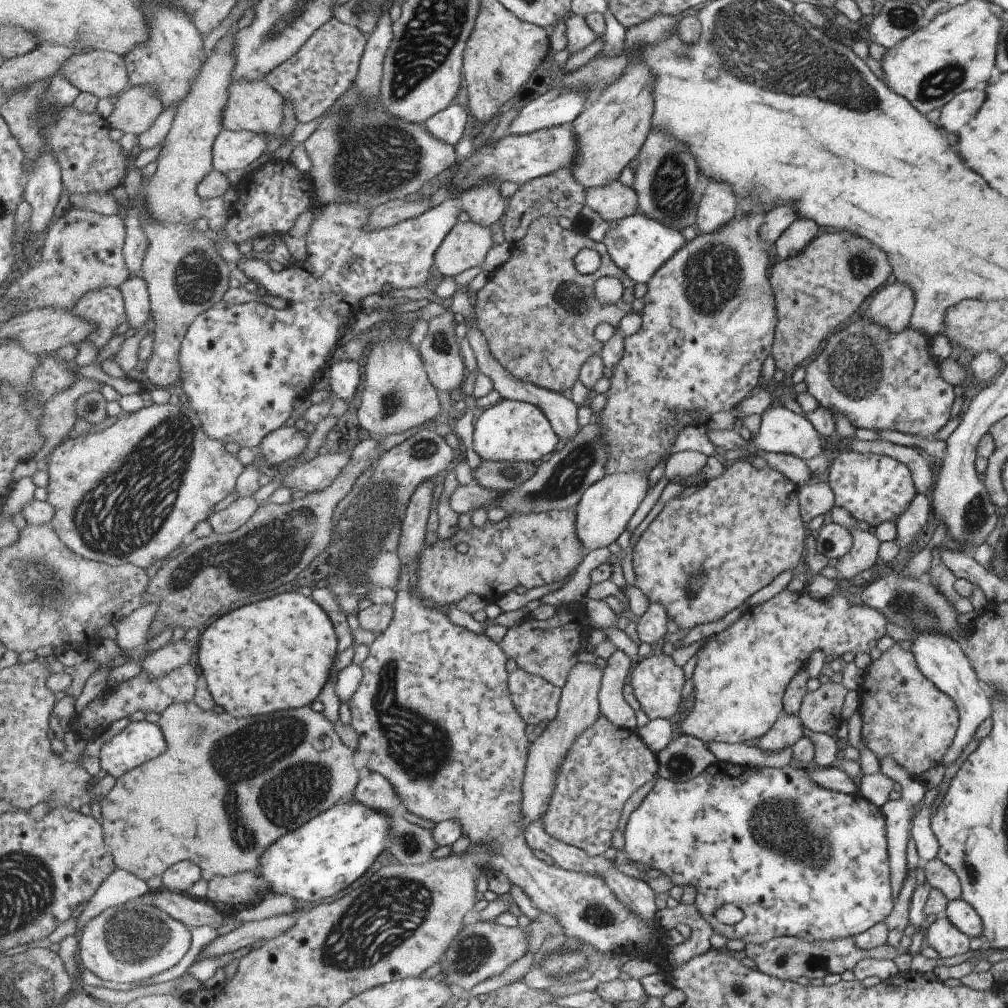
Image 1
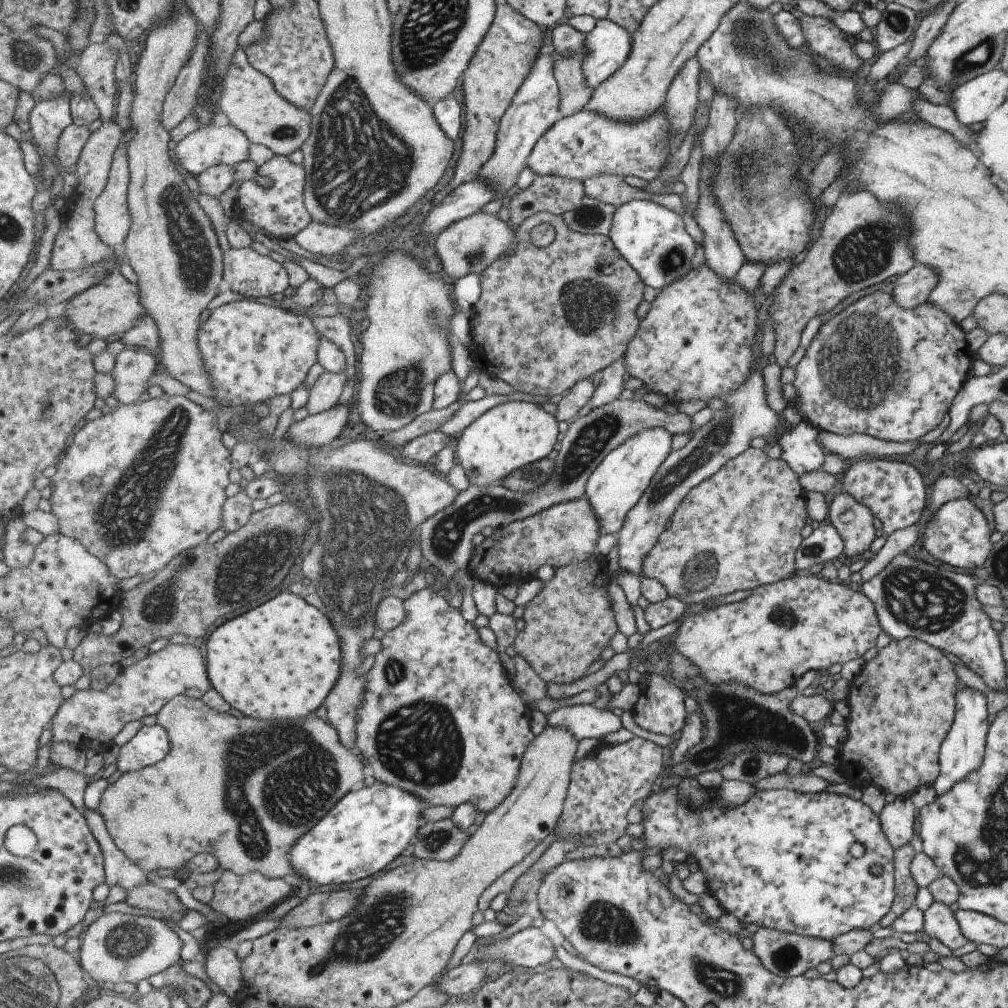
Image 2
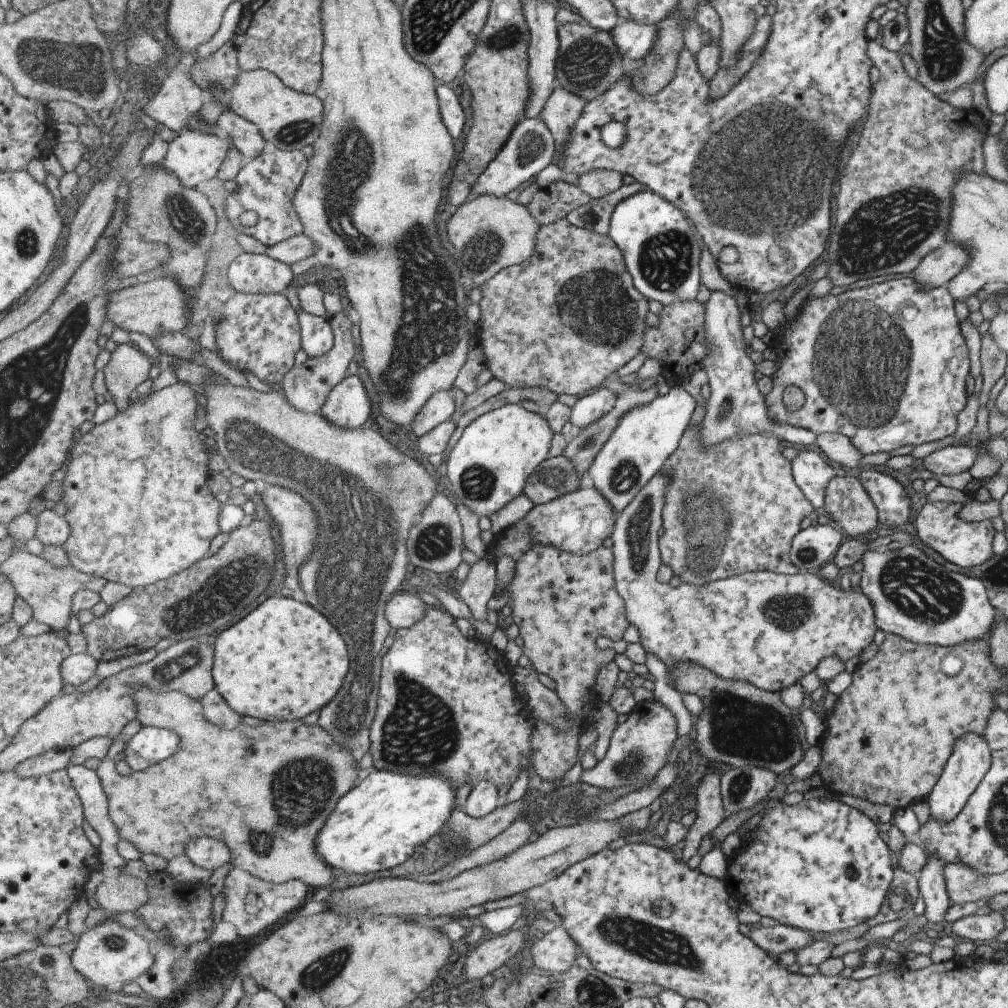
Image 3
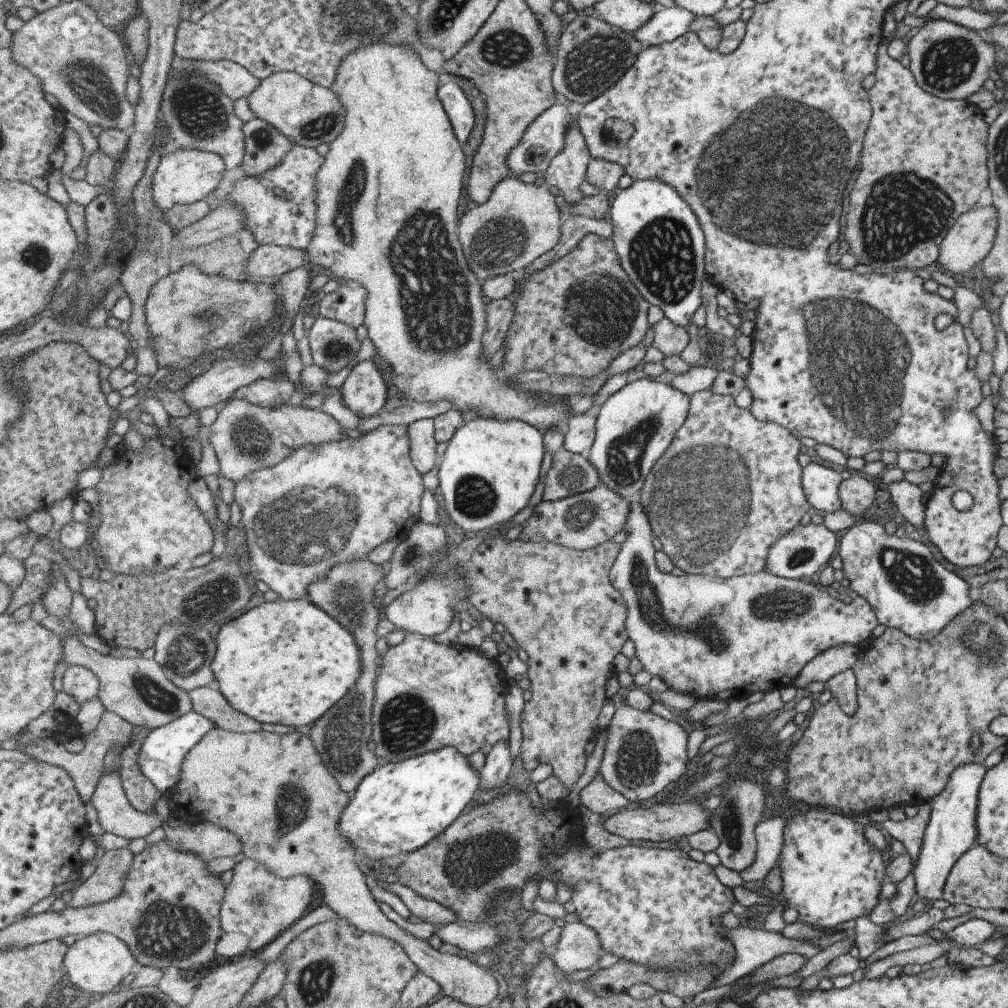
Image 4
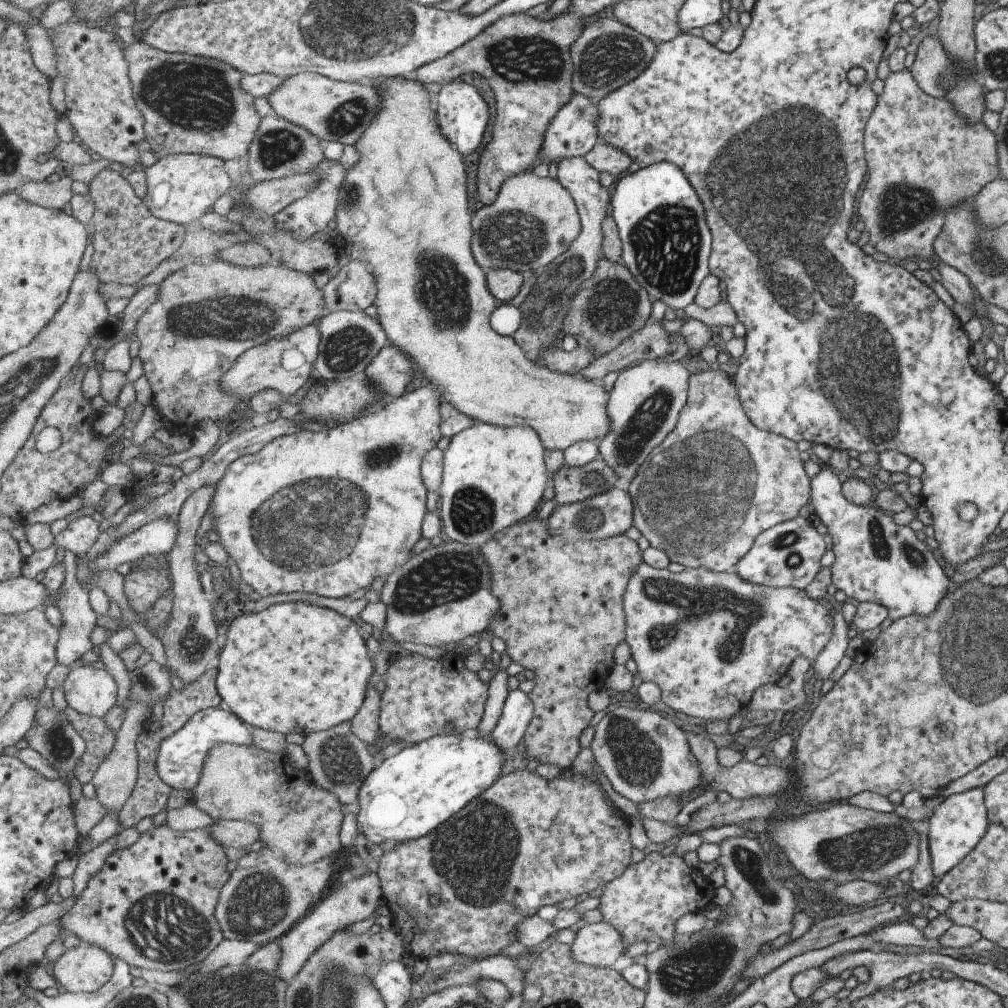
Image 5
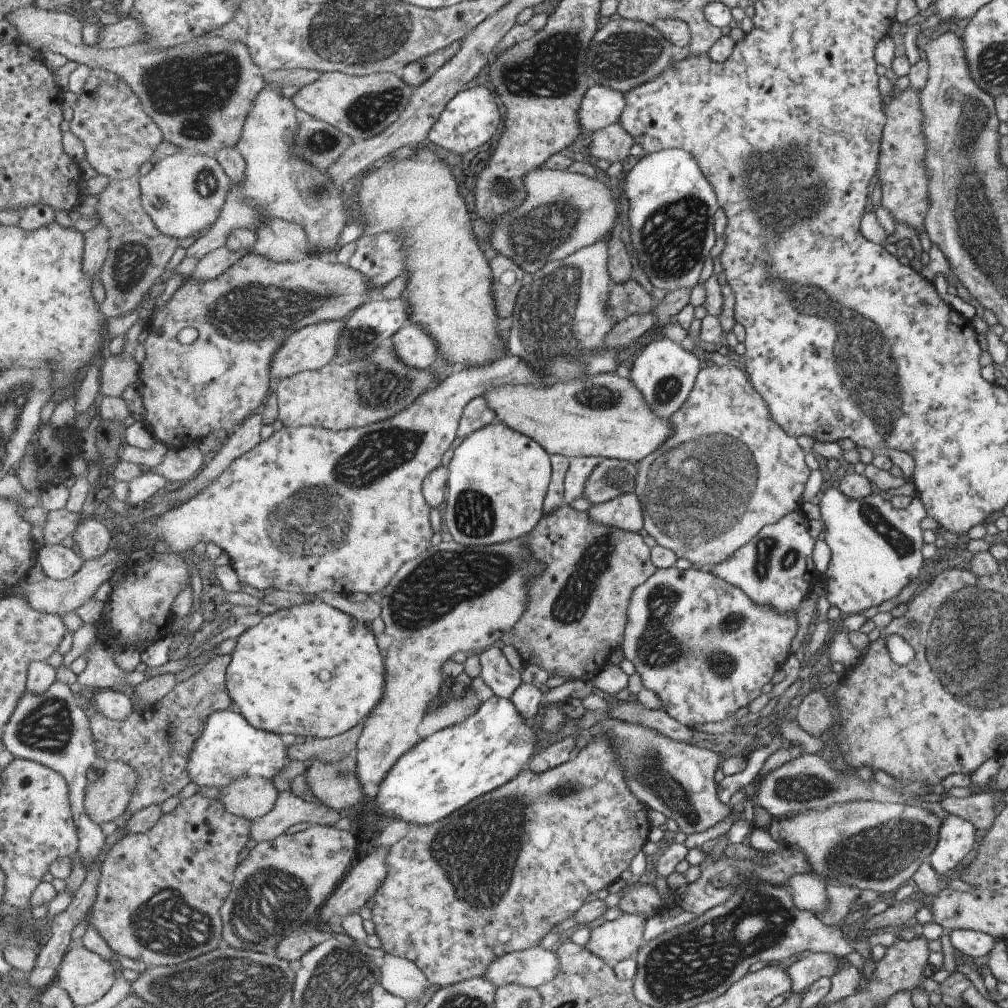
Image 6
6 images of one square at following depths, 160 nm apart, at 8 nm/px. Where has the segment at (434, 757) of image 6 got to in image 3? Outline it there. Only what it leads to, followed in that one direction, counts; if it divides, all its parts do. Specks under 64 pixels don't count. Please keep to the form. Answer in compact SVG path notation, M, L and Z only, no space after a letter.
M375 768L352 791L347 792L331 812L329 820L319 830L316 851L330 867L355 874L371 874L392 870L413 856L413 848L425 844L431 836L439 834L455 811L457 786L442 775L408 775Z

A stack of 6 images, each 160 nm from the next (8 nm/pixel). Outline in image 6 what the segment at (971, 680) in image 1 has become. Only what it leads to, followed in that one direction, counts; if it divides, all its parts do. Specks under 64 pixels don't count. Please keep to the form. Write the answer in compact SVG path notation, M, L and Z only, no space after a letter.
M948 814L940 822L938 839L928 856L928 863L938 875L945 876L968 858L978 838L971 822Z

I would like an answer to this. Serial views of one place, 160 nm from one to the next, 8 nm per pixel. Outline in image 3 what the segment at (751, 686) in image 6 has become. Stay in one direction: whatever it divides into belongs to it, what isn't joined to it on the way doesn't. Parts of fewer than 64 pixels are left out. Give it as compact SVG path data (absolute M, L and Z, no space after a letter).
M657 471L643 488L636 494L636 498L621 511L616 518L614 531L610 538L612 540L611 552L614 556L612 577L615 581L616 591L624 599L624 613L634 627L637 627L640 634L640 645L645 651L651 652L663 662L668 670L681 661L691 661L705 667L718 677L727 680L747 681L753 686L764 691L782 691L784 688L792 684L799 683L806 674L813 672L819 661L827 657L837 657L839 660L846 661L850 658L857 657L858 654L867 648L872 642L873 634L875 634L876 626L874 614L869 599L861 592L853 592L853 590L837 590L835 586L831 586L827 580L821 579L815 572L797 572L792 575L784 575L783 573L774 573L771 571L749 571L726 579L711 581L705 586L696 587L681 582L676 588L671 588L667 583L661 583L657 580L657 570L660 565L660 552L658 551L657 532L662 527L662 508L664 505L664 496L668 483L672 478L667 474Z

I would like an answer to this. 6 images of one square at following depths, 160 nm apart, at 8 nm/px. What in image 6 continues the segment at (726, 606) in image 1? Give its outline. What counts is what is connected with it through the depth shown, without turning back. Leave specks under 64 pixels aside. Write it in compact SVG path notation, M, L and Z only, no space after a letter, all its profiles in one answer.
M708 363L701 365L685 402L668 418L668 424L672 429L672 435L669 435L668 439L665 439L651 454L644 456L636 463L636 476L631 492L637 492L641 504L643 530L655 540L657 545L672 550L676 554L676 558L685 558L691 562L693 568L709 571L711 566L731 556L741 545L755 536L761 528L772 525L787 513L800 509L804 484L810 473L803 461L805 453L799 448L793 437L786 435L785 431L773 422L765 401L749 384L746 374L740 366L733 363L717 366Z

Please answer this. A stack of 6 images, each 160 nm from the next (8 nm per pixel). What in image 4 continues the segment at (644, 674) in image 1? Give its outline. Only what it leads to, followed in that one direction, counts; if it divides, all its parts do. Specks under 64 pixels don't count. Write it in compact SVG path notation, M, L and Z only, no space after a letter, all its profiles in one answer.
M623 705L615 709L607 727L608 734L607 738L603 739L604 749L598 771L608 786L626 797L629 806L648 803L655 795L659 796L662 790L670 788L684 778L684 770L688 764L685 754L688 734L681 724L666 720L650 710L640 711Z

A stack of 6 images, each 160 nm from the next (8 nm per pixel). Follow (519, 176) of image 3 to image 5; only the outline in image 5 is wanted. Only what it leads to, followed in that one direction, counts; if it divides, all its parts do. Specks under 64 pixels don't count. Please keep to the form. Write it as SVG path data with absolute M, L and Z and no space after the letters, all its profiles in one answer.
M575 95L561 107L551 122L544 138L540 156L555 162L569 157L583 157L597 142L596 120L598 110L593 101Z

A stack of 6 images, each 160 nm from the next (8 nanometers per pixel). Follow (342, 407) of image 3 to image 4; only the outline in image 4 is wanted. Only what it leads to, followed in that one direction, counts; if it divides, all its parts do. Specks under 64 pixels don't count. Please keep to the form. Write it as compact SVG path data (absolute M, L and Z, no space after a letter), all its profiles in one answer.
M367 359L355 365L342 384L341 394L346 407L349 407L357 416L369 417L383 411L385 398L389 396L385 380L373 360Z

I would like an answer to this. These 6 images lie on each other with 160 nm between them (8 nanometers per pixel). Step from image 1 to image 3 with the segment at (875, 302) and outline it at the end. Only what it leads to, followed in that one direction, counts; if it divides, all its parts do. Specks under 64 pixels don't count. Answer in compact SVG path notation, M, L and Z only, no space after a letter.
M947 242L945 246L937 248L935 252L928 252L921 258L912 270L912 279L921 291L945 287L949 279L952 279L966 262L967 254L959 246Z

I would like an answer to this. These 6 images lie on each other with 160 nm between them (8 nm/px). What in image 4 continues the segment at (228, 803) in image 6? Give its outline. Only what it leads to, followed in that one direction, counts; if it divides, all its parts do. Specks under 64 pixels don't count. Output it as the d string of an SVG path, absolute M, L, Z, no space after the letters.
M217 727L190 750L184 760L180 782L169 791L173 798L173 815L182 817L183 812L189 810L189 814L197 816L199 820L231 831L242 842L242 853L247 859L259 861L282 879L299 875L311 877L322 891L323 904L338 916L357 925L363 932L383 935L402 944L421 972L439 982L443 996L473 1007L487 1007L499 996L499 982L490 970L482 967L481 959L473 962L453 953L441 952L431 946L427 939L413 936L383 914L367 887L363 870L357 864L358 852L337 830L339 818L349 806L351 796L341 786L341 782L336 781L336 776L329 772L323 758L319 756L315 741L308 735L296 731L279 734L262 729L259 732L236 733Z

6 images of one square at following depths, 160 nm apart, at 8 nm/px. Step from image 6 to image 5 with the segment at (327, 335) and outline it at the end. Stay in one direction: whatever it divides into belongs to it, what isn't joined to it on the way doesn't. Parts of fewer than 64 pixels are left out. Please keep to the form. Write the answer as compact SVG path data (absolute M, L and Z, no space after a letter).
M317 324L300 328L290 335L282 336L259 346L253 347L251 350L244 352L236 363L224 372L223 379L220 380L220 387L228 395L236 395L237 397L251 398L253 394L274 388L284 395L295 394L299 392L307 380L311 378L313 368L315 369L318 348L320 347L322 332Z

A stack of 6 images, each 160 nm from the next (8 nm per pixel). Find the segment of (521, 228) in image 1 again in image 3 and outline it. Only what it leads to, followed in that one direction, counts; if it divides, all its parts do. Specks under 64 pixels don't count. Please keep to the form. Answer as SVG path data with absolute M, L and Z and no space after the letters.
M553 181L546 187L539 187L527 206L532 215L544 226L565 218L573 208L585 204L589 199L590 197L578 185Z

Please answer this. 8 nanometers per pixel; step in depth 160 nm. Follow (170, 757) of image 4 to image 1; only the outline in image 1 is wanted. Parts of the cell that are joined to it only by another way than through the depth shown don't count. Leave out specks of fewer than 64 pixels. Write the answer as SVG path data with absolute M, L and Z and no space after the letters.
M143 719L131 721L112 739L103 743L99 758L102 769L118 779L167 750L168 742L160 725Z

